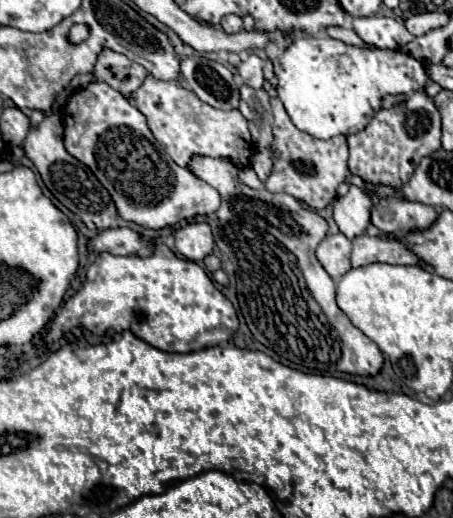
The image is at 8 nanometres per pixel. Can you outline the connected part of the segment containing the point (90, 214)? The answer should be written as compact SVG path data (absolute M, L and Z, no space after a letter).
M38 124L34 128L30 128L22 148L24 148L24 154L32 160L32 164L36 166L36 170L40 172L46 188L54 194L54 198L64 204L70 212L74 212L78 218L82 218L82 222L90 228L90 230L108 230L108 228L120 228L120 226L126 226L126 228L132 228L136 230L138 234L142 236L148 236L148 238L156 238L158 232L154 230L146 230L142 226L136 226L132 222L126 222L118 216L116 212L116 206L110 198L110 194L106 192L106 188L96 180L96 176L90 172L90 168L86 168L82 162L78 162L74 156L70 156L64 148L64 142L62 142L62 132L64 132L64 126L62 124Z

